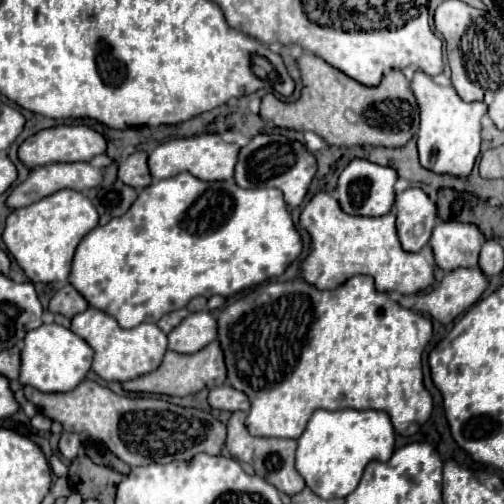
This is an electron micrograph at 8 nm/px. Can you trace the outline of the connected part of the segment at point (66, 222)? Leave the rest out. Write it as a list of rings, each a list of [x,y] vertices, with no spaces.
[[[62,189],[44,197],[42,201],[16,209],[6,219],[4,243],[14,255],[18,265],[24,269],[32,283],[64,283],[68,279],[74,251],[82,237],[98,225],[98,211],[90,199],[78,191]]]

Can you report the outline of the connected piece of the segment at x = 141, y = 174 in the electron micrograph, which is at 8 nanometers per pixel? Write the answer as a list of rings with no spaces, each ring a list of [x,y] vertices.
[[[136,151],[132,153],[118,169],[118,179],[134,189],[144,189],[152,183],[152,175],[148,169],[148,153]]]

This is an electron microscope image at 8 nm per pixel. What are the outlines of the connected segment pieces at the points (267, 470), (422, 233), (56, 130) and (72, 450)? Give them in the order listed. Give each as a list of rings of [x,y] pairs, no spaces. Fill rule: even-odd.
[[[234,411],[230,421],[228,421],[228,439],[226,439],[226,449],[228,453],[238,459],[238,461],[246,461],[254,467],[256,475],[260,475],[262,479],[270,481],[278,491],[286,493],[286,495],[296,495],[300,493],[306,483],[304,479],[298,475],[296,467],[294,467],[294,455],[296,455],[296,441],[294,439],[268,439],[268,437],[252,437],[248,433],[248,429],[244,427],[244,411]]]
[[[406,189],[396,195],[394,211],[398,217],[396,227],[402,247],[406,251],[420,251],[428,243],[436,225],[436,205],[422,189]]]
[[[56,125],[44,131],[38,131],[36,135],[28,137],[18,151],[20,161],[26,167],[42,167],[42,165],[52,165],[52,163],[74,163],[74,161],[92,161],[96,155],[106,151],[106,139],[86,127],[86,125]]]
[[[62,433],[62,437],[60,437],[60,453],[66,459],[72,461],[78,455],[80,445],[82,445],[82,441],[80,441],[80,437],[76,433]]]

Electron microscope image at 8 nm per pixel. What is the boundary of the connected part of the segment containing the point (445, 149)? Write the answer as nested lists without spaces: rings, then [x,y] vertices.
[[[422,71],[414,73],[410,89],[420,107],[420,129],[416,143],[422,167],[434,173],[468,177],[480,153],[480,119],[486,113],[486,105],[480,101],[462,101],[452,87],[440,87],[430,75]]]

